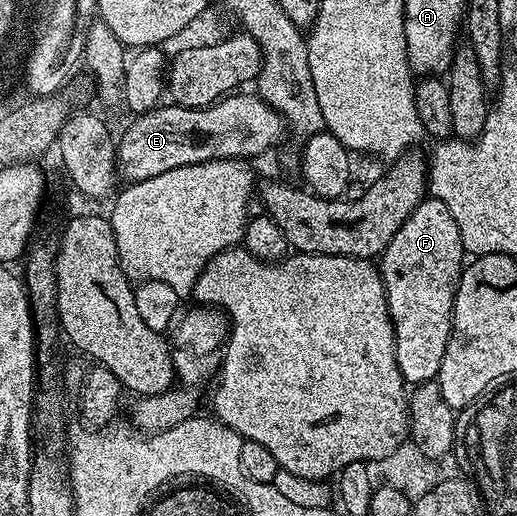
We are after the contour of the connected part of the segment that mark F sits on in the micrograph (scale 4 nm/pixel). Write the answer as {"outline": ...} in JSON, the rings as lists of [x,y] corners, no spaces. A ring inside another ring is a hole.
{"outline":[[[434,197],[424,198],[409,214],[401,229],[393,233],[393,241],[389,241],[377,266],[387,287],[387,304],[395,330],[397,369],[401,369],[403,382],[407,385],[432,382],[438,376],[445,349],[449,345],[451,317],[455,313],[455,290],[459,288],[465,266],[461,233],[457,233],[457,221],[453,221],[445,201],[437,201]]]}

